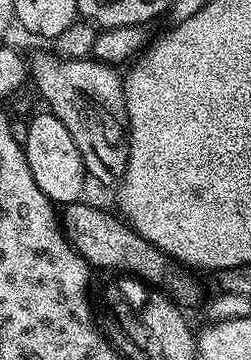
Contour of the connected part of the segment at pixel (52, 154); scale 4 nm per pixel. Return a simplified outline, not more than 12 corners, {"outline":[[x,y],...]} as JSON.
{"outline":[[55,114],[29,117],[23,148],[39,191],[82,200],[87,172]]}

